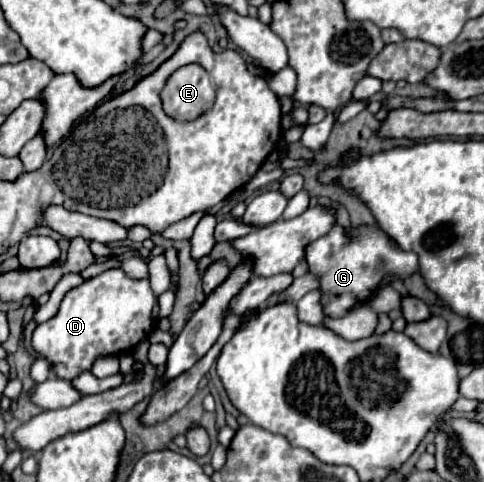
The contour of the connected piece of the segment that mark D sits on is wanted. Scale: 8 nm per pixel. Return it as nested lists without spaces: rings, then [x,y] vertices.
[[[120,268],[106,270],[64,296],[60,312],[36,328],[32,346],[50,362],[56,362],[56,378],[72,378],[80,370],[90,370],[94,358],[130,352],[138,342],[146,340],[154,330],[154,302],[156,296],[148,280],[132,280]]]

